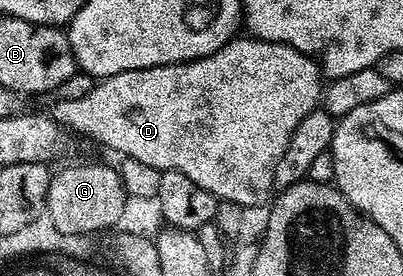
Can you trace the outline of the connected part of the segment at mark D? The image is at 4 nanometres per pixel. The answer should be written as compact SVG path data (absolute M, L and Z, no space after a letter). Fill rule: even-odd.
M242 39L229 40L223 48L199 60L101 77L84 98L58 98L48 108L48 115L71 133L79 132L119 152L119 157L144 162L161 173L179 172L192 178L196 186L204 186L219 202L236 202L253 210L257 204L265 205L275 191L276 162L288 150L292 130L300 126L312 109L319 107L324 96L324 73L313 56L306 56L292 46Z

